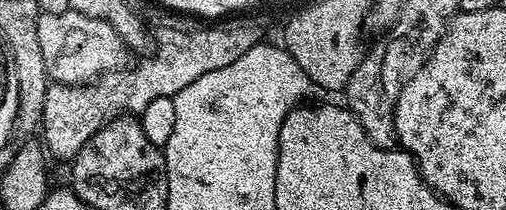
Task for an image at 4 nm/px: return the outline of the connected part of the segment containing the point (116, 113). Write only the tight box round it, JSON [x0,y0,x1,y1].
[41,17,264,161]

